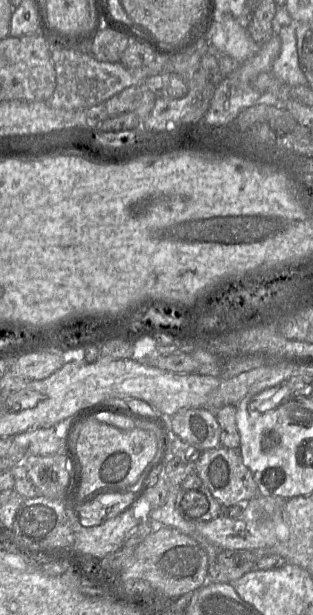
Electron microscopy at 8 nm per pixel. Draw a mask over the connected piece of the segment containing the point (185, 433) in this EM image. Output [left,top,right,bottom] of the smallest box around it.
[170,407,221,450]

